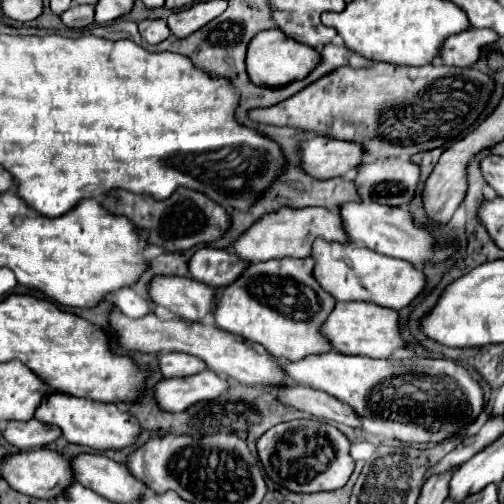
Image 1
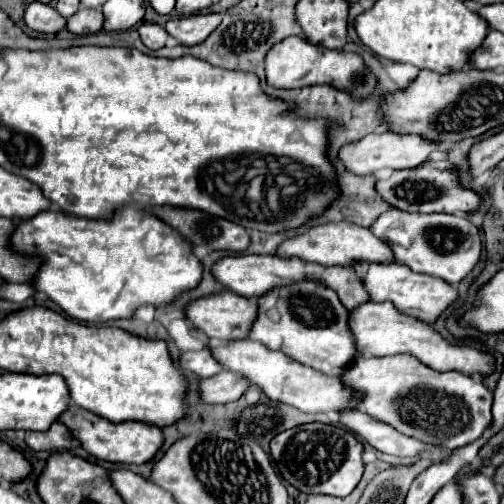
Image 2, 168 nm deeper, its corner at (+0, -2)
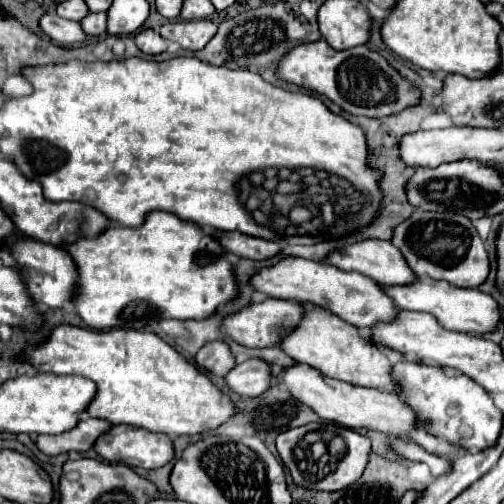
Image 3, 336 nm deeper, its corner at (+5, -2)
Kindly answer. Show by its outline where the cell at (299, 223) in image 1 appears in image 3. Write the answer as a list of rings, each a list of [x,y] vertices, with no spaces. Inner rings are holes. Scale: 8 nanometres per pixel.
[[[363,240],[333,252],[327,260],[345,272],[361,272],[381,286],[407,286],[415,282],[405,256],[397,246],[383,240]]]

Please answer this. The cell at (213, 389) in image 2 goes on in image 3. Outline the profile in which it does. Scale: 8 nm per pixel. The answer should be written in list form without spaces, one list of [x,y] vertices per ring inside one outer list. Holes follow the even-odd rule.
[[[249,358],[237,364],[227,376],[229,390],[239,396],[259,396],[275,384],[275,368],[263,358]]]

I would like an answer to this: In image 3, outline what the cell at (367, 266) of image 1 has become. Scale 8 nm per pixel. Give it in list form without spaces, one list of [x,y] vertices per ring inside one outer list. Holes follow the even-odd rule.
[[[419,278],[411,286],[391,286],[385,290],[401,310],[429,312],[435,318],[439,318],[439,322],[447,330],[487,336],[497,330],[497,324],[501,320],[501,310],[499,310],[499,304],[493,300],[493,296],[489,296],[477,288],[457,288],[457,286],[451,286],[449,282],[443,282],[443,280]]]

